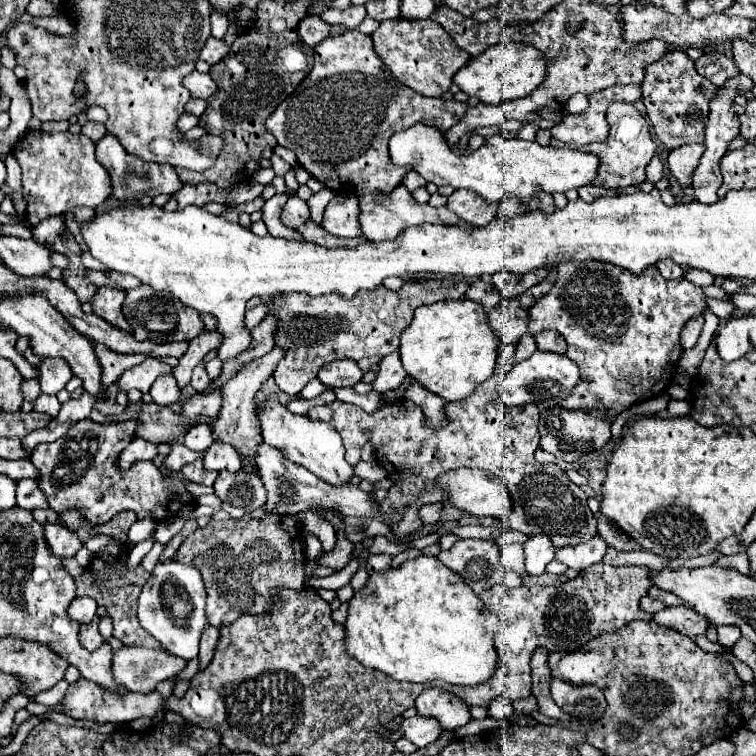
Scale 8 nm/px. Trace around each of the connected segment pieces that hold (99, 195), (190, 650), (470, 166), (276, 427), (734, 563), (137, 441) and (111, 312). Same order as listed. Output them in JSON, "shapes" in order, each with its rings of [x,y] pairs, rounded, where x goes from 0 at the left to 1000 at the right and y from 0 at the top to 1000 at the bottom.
{"shapes":[[[[34,175],[19,193],[19,206],[29,220],[29,251],[37,267],[34,288],[42,299],[63,286],[116,272],[130,275],[148,254],[140,222],[124,206],[124,188],[111,177],[93,175]]],[[[233,741],[209,743],[183,791],[185,828],[201,839],[225,865],[243,873],[262,868],[262,849],[272,823],[272,780],[262,751],[238,746]]],[[[553,161],[537,172],[524,175],[516,188],[516,212],[524,220],[542,220],[566,241],[577,246],[598,246],[601,251],[616,249],[643,262],[646,267],[661,267],[664,259],[677,257],[683,262],[701,262],[709,249],[722,251],[725,257],[749,254],[754,249],[767,249],[780,243],[791,225],[791,209],[775,201],[751,198],[751,196],[730,196],[714,193],[712,188],[696,185],[675,185],[664,177],[651,177],[640,185],[636,196],[622,206],[606,206],[593,193],[590,180],[582,177],[577,167],[566,167],[563,161]]],[[[362,529],[344,532],[339,537],[339,550],[341,550],[341,569],[349,585],[368,593],[381,608],[402,616],[405,622],[415,624],[421,632],[442,643],[452,643],[458,640],[460,632],[468,630],[466,614],[455,608],[452,579],[437,561],[410,556],[407,550],[392,550],[378,537]]],[[[981,730],[981,733],[971,733],[971,735],[966,735],[966,738],[955,735],[955,738],[947,741],[947,749],[971,751],[971,754],[976,754],[976,757],[981,757],[981,759],[992,759],[992,754],[989,754],[989,738],[987,738],[984,730]]],[[[175,579],[175,585],[164,593],[164,598],[159,601],[159,619],[169,622],[175,614],[185,611],[185,608],[206,608],[209,606],[209,587],[188,582],[188,579]]],[[[135,378],[135,381],[130,381],[130,389],[119,399],[124,405],[124,415],[127,418],[132,418],[135,423],[140,423],[151,434],[159,434],[159,437],[167,437],[167,439],[175,442],[172,429],[167,426],[167,421],[161,415],[164,384],[153,384],[153,381]]]]}

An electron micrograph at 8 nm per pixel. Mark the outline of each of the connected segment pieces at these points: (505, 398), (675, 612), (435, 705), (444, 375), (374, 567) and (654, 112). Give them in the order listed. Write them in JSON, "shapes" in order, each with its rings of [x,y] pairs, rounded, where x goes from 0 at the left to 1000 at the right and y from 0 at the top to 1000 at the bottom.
{"shapes":[[[[709,463],[698,476],[680,481],[680,487],[664,503],[659,521],[669,537],[709,534],[712,540],[730,540],[738,537],[754,521],[765,503],[767,503],[765,484],[751,471]]],[[[894,802],[894,804],[878,804],[876,810],[865,812],[862,820],[868,820],[873,828],[881,828],[886,833],[894,833],[905,841],[923,841],[937,833],[934,817],[929,817],[921,807],[910,802]]],[[[563,910],[550,923],[556,947],[574,947],[587,966],[601,966],[624,952],[622,934],[585,910]]],[[[593,397],[556,405],[545,429],[532,439],[529,471],[534,489],[569,519],[593,532],[624,521],[632,508],[651,497],[661,450],[646,431],[640,405],[624,397]]],[[[492,733],[487,738],[487,746],[484,746],[484,754],[487,759],[492,757],[505,757],[505,754],[513,754],[517,750],[519,735],[513,733]]],[[[889,66],[878,77],[868,79],[852,93],[849,106],[849,132],[854,140],[854,153],[862,161],[873,188],[892,198],[905,190],[931,185],[931,164],[937,153],[937,135],[947,124],[947,114],[926,101],[918,82],[902,66]]]]}

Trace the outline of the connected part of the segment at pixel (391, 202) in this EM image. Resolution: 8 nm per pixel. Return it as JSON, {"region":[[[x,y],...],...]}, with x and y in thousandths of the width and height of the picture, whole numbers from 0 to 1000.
{"region":[[[534,243],[524,246],[513,257],[505,257],[505,254],[479,257],[474,262],[474,267],[476,267],[474,294],[476,294],[479,310],[487,317],[516,317],[516,315],[524,315],[537,299],[550,299],[550,296],[558,296],[558,294],[569,294],[569,296],[598,296],[598,299],[624,302],[622,296],[606,291],[606,286],[598,278],[593,278],[593,275],[571,275],[569,270],[553,270],[553,267],[548,267],[548,262],[542,259],[542,254],[537,251]]]}

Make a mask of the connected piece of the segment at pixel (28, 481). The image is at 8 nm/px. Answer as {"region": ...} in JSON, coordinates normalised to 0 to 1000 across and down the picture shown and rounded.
{"region":[[[32,632],[24,638],[24,653],[21,653],[24,669],[32,675],[48,675],[48,672],[63,672],[61,656],[56,648],[50,648],[50,638],[42,632]]]}

